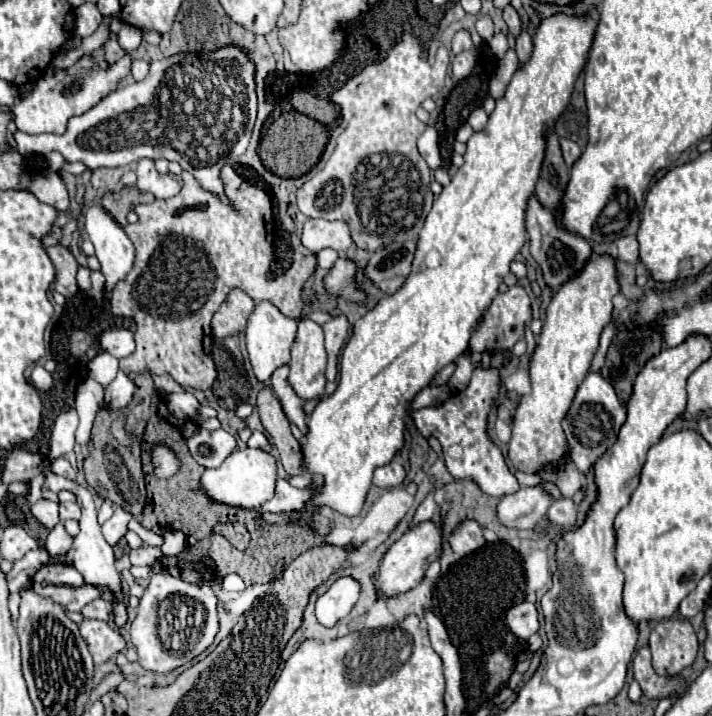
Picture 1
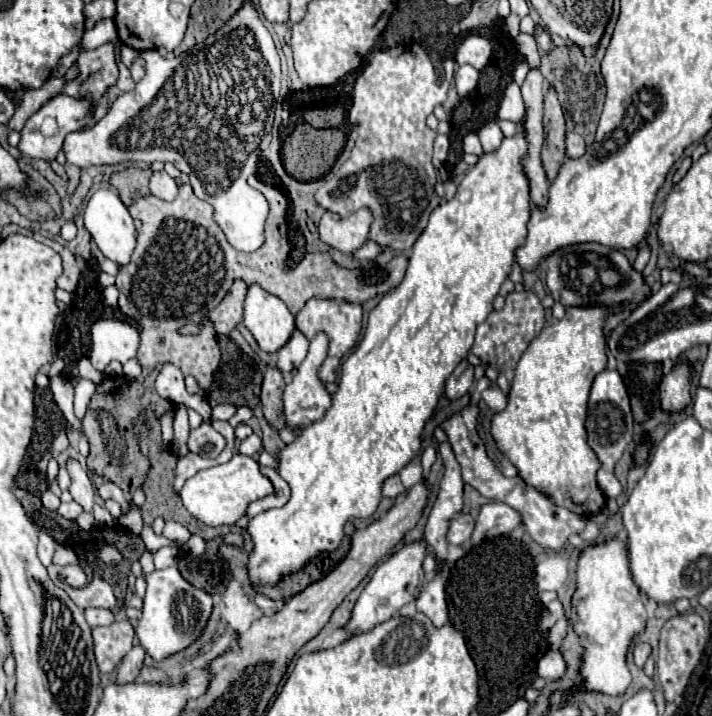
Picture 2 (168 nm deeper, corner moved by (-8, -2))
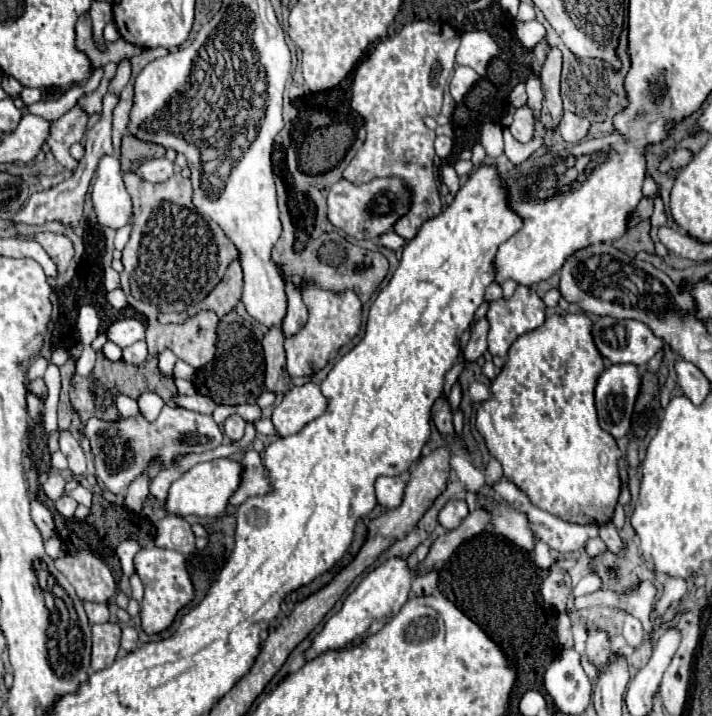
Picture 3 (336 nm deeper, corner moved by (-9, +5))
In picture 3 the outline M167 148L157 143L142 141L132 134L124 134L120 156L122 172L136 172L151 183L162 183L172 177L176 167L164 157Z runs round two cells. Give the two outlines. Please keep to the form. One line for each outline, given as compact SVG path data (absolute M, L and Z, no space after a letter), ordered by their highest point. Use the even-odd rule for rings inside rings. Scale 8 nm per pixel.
M124 134L120 156L122 172L136 172L138 165L147 159L164 157L167 148L157 143L142 141L132 134Z
M166 157L147 159L141 162L136 169L137 175L151 183L162 183L172 177L176 167Z

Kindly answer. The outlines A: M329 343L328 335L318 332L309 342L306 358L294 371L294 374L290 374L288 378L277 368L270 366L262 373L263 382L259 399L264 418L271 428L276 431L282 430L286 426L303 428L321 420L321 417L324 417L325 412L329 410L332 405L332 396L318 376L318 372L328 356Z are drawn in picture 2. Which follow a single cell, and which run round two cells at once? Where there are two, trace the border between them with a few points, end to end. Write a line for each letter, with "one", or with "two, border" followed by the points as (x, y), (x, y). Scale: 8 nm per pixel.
A: two, border (287, 378), (282, 395), (283, 416), (286, 425)

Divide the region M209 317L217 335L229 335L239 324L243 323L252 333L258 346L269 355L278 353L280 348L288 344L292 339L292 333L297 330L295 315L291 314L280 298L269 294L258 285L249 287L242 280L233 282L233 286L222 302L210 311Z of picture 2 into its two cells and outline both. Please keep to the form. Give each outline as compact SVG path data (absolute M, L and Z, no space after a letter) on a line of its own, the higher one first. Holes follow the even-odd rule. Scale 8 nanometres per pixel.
M242 280L234 281L222 302L210 311L209 317L217 335L229 335L239 324L243 323L248 287Z
M258 285L248 287L243 324L269 355L278 353L297 330L295 315L286 304Z

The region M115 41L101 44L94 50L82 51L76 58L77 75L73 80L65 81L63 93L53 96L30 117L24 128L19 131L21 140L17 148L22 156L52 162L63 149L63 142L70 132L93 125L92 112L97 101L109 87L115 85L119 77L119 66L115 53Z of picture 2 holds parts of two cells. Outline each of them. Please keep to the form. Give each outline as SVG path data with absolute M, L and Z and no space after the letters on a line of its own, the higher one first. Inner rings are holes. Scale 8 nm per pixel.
M108 41L94 50L82 51L74 64L77 67L76 77L65 81L63 93L73 97L87 95L91 99L92 112L101 96L118 80L115 45L115 41Z
M60 93L57 96L53 96L27 120L24 128L19 131L21 140L17 148L19 148L22 156L52 162L58 152L63 149L66 135L75 130L93 125L94 122L91 115L91 99L87 95L73 97L68 96L66 93Z

